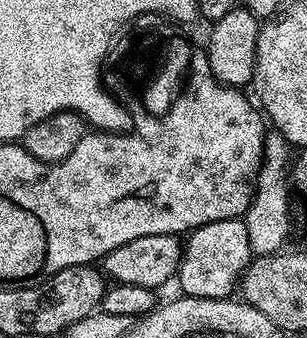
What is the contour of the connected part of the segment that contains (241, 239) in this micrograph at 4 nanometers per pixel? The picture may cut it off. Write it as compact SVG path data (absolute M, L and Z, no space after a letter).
M246 219L218 220L193 228L183 244L183 257L177 273L178 291L193 298L226 300L238 289L243 271L252 259Z

